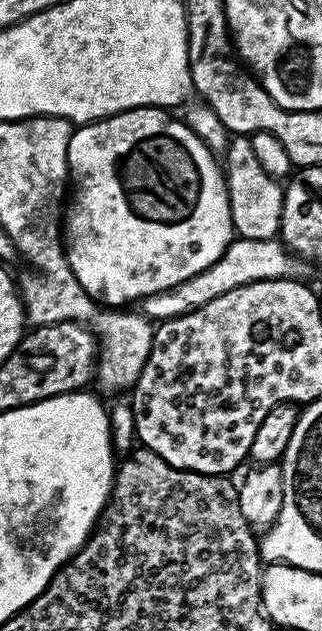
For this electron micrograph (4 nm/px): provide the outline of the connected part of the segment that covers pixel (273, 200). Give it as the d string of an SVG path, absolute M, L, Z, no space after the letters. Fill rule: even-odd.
M233 135L222 153L222 171L228 187L233 233L241 240L275 240L280 234L285 185L259 164L247 136Z

